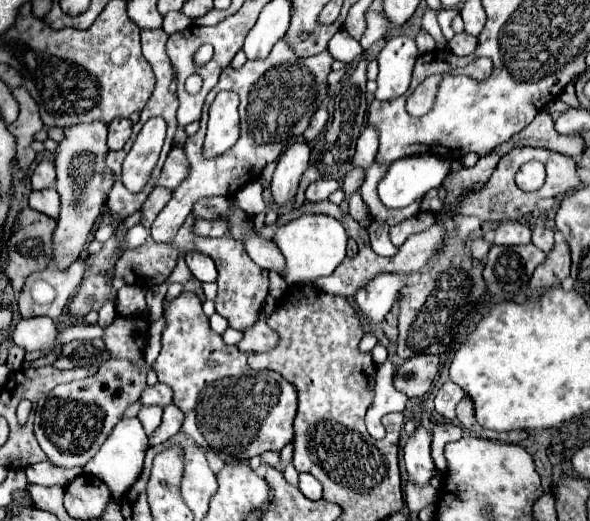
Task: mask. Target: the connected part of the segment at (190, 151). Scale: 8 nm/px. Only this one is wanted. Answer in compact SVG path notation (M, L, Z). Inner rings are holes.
M278 40L266 58L248 60L242 68L226 66L226 70L222 70L220 74L218 84L210 90L206 98L202 118L200 118L200 130L194 136L190 136L184 144L184 154L190 162L190 174L186 176L186 182L182 182L182 186L178 186L172 192L170 202L156 216L152 224L152 240L158 244L170 242L174 234L182 228L182 222L188 218L192 204L196 200L214 194L236 194L238 188L242 188L248 180L250 182L258 180L262 168L268 162L274 162L284 152L288 142L304 134L310 116L326 96L326 88L328 88L326 76L330 72L332 62L334 60L328 52L320 52L310 58L296 58L296 54L286 46L286 42ZM220 90L234 90L240 96L242 134L240 140L230 150L226 150L216 158L204 160L200 156L200 150L206 134L208 108Z

